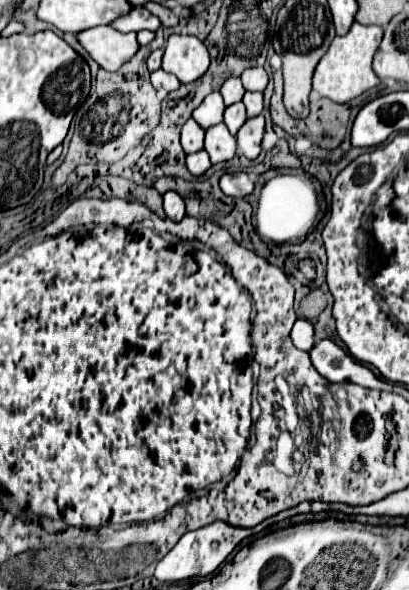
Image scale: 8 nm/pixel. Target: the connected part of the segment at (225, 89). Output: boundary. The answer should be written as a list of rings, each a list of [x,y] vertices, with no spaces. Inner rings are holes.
[[[234,76],[228,78],[228,80],[224,82],[224,86],[220,88],[220,94],[222,94],[226,106],[230,106],[230,104],[234,104],[234,102],[242,102],[244,92],[246,92],[246,90],[242,88],[240,78],[234,78]]]

